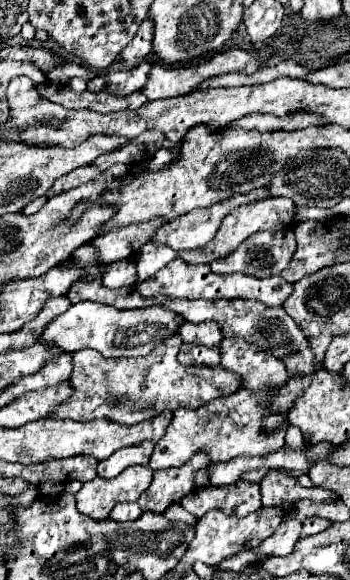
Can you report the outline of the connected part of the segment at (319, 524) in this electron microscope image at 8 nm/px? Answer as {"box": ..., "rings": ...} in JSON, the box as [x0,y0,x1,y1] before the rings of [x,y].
{"box":[300,518,332,538],"rings":[[[306,518],[304,522],[302,522],[302,532],[300,532],[300,538],[308,538],[308,536],[314,536],[314,534],[318,534],[318,532],[322,532],[322,530],[326,530],[328,526],[330,526],[332,522],[330,520],[326,520],[326,518]]]}

